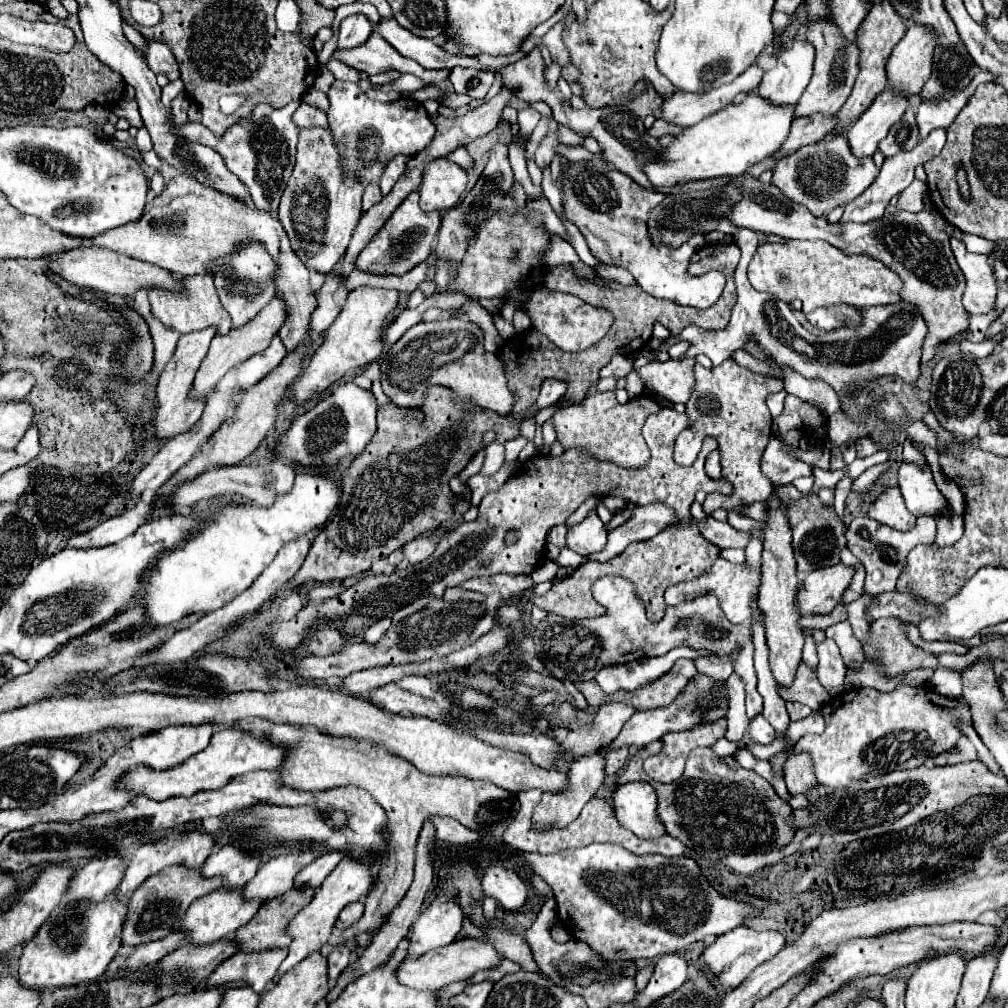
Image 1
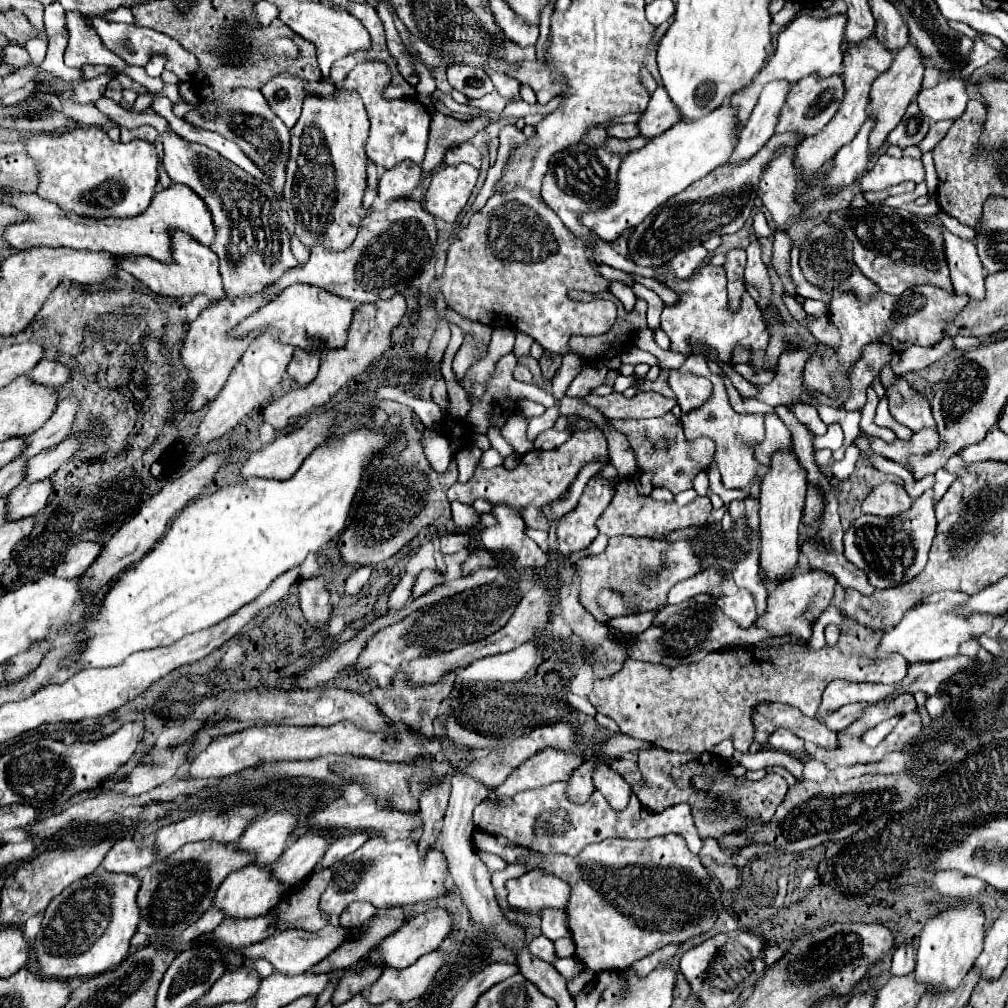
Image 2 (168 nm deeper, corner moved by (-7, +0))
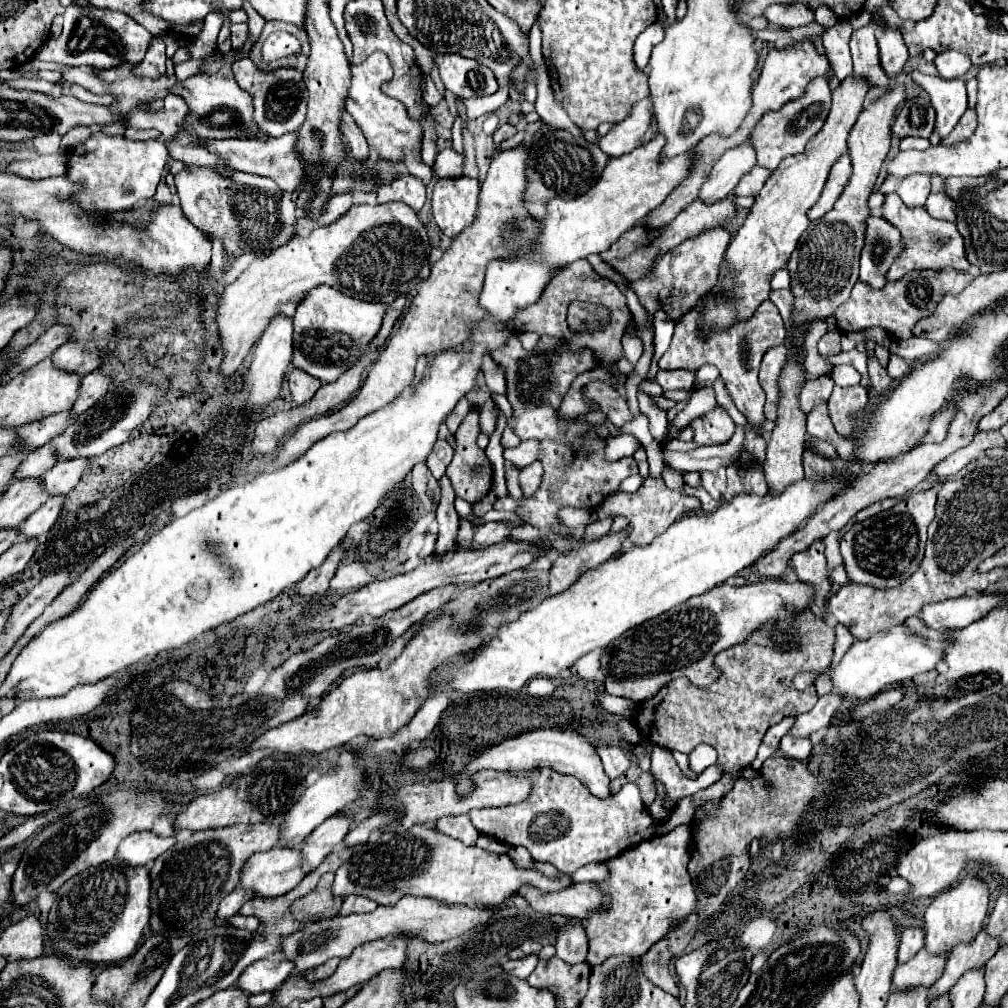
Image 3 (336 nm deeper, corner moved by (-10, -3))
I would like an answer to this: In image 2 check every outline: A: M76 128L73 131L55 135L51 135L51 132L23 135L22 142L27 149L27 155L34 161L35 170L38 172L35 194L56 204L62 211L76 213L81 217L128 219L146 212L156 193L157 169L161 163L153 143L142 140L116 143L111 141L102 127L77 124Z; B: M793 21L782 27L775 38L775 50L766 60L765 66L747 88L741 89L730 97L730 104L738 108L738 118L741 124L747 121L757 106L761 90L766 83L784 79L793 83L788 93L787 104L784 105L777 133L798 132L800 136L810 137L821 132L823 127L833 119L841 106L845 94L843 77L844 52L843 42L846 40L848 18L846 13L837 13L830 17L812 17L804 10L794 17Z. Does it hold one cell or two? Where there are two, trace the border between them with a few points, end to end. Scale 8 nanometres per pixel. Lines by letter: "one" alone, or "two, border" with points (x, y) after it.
A: one
B: two, border (842, 74), (836, 73), (822, 77), (811, 73), (793, 84)

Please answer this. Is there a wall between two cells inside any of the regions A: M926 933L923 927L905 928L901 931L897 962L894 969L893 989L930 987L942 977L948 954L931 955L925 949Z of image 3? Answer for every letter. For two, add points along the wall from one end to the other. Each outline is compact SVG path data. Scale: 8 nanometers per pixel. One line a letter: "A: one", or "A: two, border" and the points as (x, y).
A: two, border (924, 947), (905, 962), (899, 963)

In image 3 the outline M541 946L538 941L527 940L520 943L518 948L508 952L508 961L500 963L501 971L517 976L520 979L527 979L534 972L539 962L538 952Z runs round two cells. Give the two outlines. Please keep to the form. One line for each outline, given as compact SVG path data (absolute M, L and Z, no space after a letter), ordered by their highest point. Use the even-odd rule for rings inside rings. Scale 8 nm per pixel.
M527 940L527 942L520 943L518 948L513 948L513 950L510 950L510 952L508 952L507 954L508 959L515 960L519 958L524 958L529 954L540 952L541 948L543 948L543 946L538 944L538 941Z
M535 953L529 954L524 958L515 960L509 959L508 961L500 963L501 971L503 971L503 973L509 973L511 975L517 976L517 978L520 979L527 979L536 969L536 966L539 962L538 957L538 953Z

